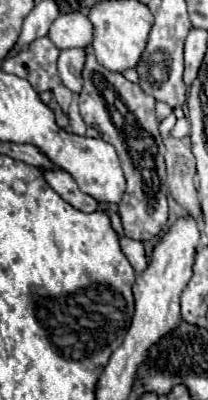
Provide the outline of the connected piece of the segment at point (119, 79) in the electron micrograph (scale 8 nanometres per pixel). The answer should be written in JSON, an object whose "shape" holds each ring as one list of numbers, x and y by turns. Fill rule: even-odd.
{"shape":[[86,48,86,66,82,70,84,88,80,92,80,114,86,126,92,126,100,132,100,138,112,144,122,162,126,176,126,194,118,204,122,226,128,238,132,240,150,240,162,232,168,220,166,204,166,168,164,168,164,144,158,132,158,122,154,114,154,98,144,94,138,84,128,82,122,74,106,70,92,54,92,48]]}

